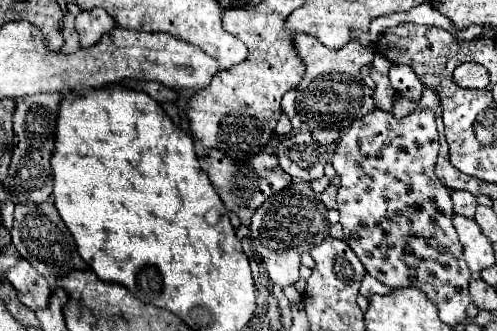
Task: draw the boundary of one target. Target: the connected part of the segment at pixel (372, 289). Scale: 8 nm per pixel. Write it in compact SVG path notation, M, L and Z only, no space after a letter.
M365 275L365 279L363 279L363 283L361 283L361 295L363 297L371 297L371 295L385 295L385 293L391 293L393 289L391 287L385 287L385 285L381 285L377 279L373 279L371 275Z

